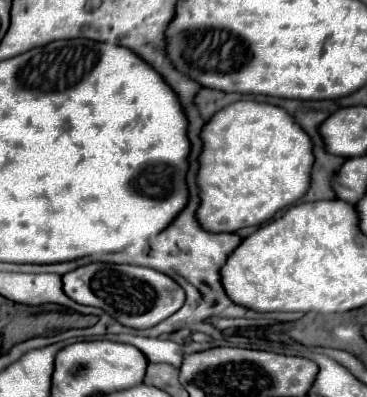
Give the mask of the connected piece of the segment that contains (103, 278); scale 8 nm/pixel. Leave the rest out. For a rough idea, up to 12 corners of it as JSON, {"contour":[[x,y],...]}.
{"contour":[[89,263],[63,275],[73,301],[149,329],[185,291],[137,265]]}

